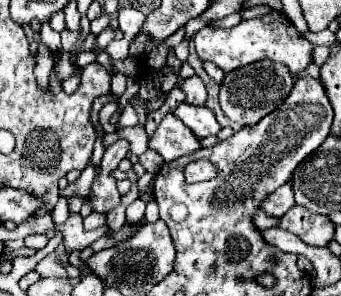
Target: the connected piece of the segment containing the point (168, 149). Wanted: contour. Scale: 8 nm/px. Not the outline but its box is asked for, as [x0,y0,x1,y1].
[148,114,200,162]

